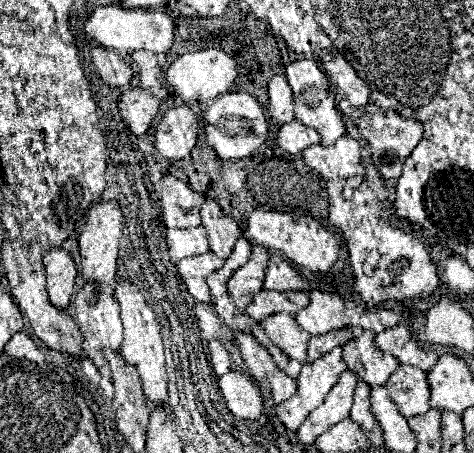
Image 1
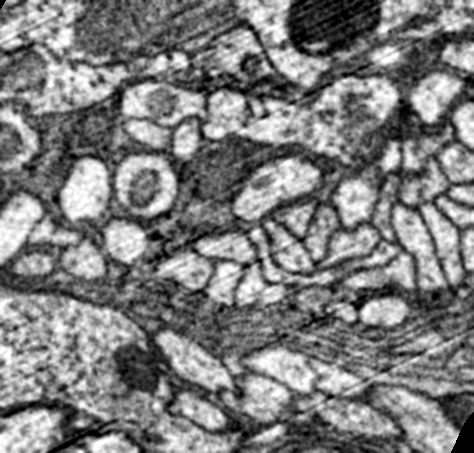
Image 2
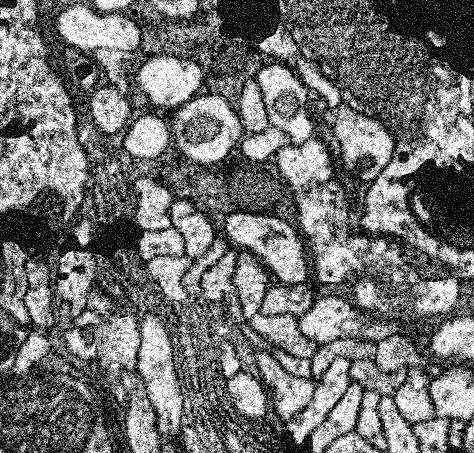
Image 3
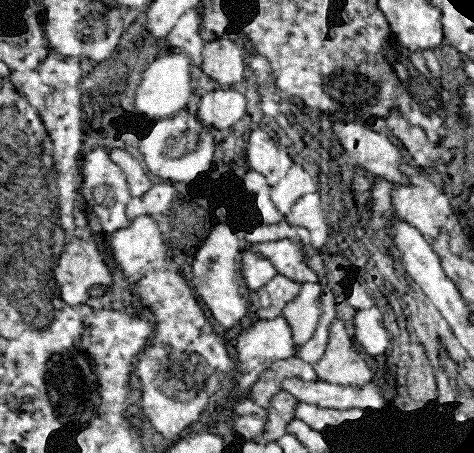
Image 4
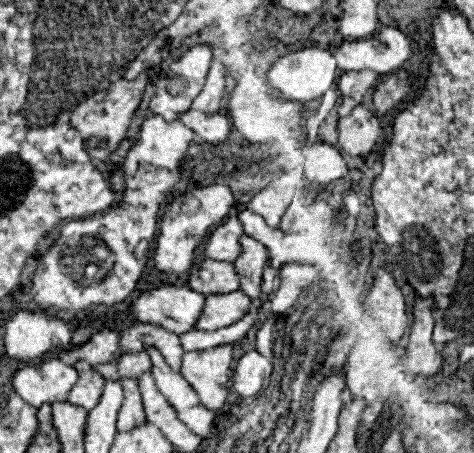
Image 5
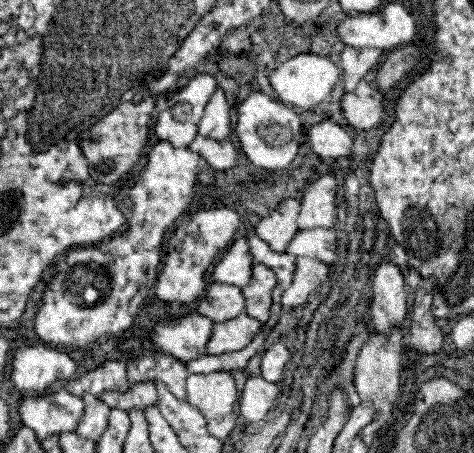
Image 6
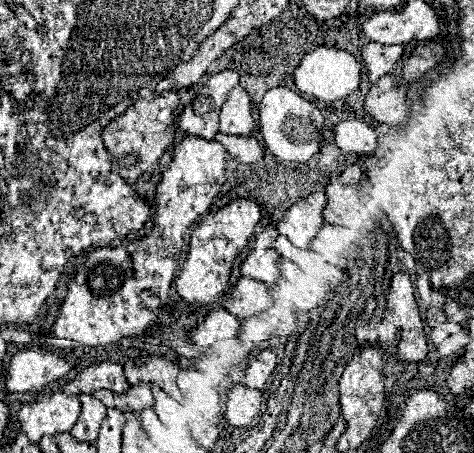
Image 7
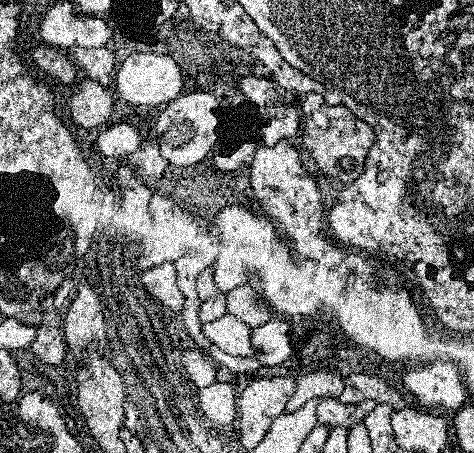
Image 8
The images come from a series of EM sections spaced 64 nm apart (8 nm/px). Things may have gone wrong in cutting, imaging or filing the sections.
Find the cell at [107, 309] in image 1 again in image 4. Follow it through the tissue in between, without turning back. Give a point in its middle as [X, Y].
[430, 210]

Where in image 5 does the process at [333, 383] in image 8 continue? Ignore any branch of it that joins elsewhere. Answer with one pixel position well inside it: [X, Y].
[139, 336]

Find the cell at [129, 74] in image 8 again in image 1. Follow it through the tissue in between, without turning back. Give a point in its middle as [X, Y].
[198, 77]

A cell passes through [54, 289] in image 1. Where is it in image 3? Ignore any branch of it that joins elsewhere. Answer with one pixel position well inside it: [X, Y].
[38, 300]

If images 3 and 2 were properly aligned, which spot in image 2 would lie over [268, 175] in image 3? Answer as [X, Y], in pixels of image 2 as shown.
[215, 159]

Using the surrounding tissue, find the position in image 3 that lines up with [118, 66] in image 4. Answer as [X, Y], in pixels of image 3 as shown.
[178, 33]

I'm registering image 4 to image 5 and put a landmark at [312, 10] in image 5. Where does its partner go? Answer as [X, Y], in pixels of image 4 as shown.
[125, 36]

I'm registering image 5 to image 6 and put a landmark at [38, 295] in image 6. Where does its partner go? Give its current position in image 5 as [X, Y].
[36, 270]

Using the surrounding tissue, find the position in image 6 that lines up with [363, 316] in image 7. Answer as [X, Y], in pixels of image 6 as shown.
[354, 311]

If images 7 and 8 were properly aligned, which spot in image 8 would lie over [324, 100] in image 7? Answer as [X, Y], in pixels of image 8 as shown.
[159, 104]

